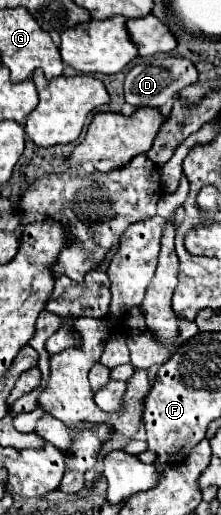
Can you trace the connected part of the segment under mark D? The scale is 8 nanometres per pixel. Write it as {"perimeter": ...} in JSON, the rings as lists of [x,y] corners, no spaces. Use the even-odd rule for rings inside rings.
{"perimeter":[[[149,57],[149,59],[139,59],[137,65],[133,65],[125,77],[125,101],[133,109],[141,107],[161,107],[169,99],[175,99],[177,93],[185,85],[197,83],[197,69],[189,59],[179,59],[179,57]]]}

